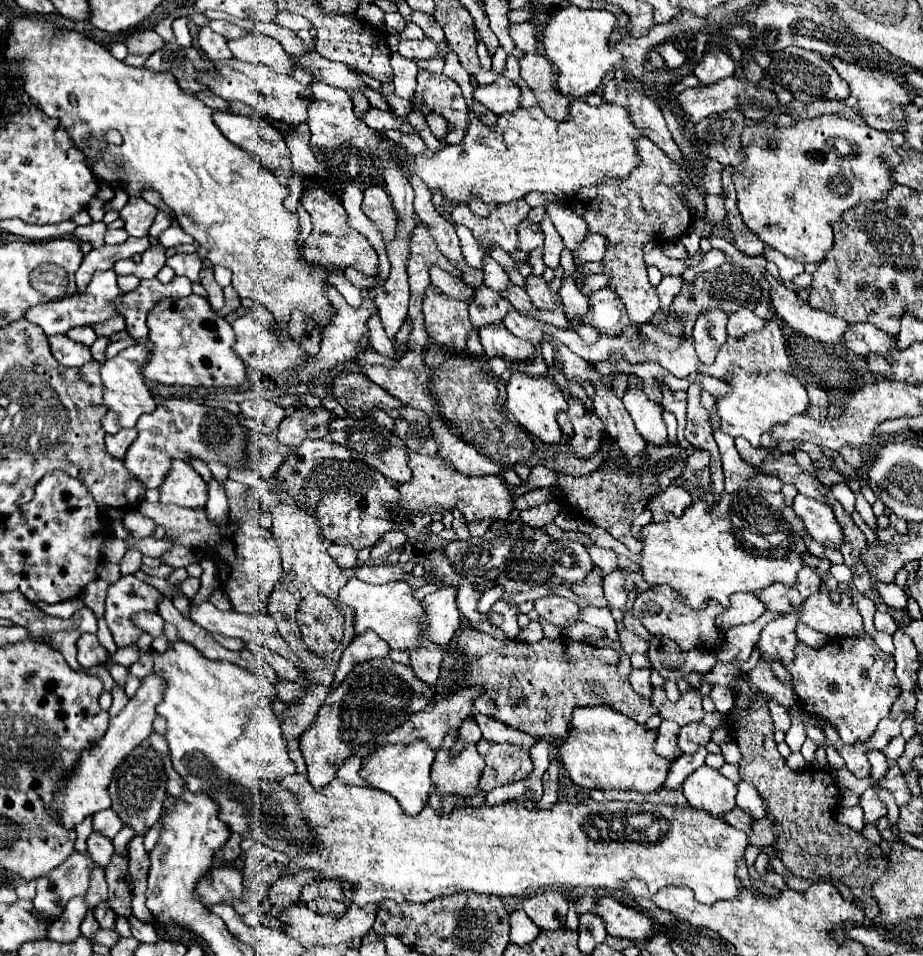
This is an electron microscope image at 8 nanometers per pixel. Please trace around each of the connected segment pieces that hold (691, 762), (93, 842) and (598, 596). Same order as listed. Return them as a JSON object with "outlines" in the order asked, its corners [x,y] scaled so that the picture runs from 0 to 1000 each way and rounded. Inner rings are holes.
{"outlines":[[[[757,780],[757,785],[749,791],[749,789],[738,789],[729,795],[727,799],[727,810],[723,812],[723,818],[718,824],[729,824],[729,820],[740,820],[742,814],[755,805],[757,801],[764,799],[764,791],[766,791],[766,785],[764,780]]],[[[99,870],[99,874],[94,877],[94,887],[96,887],[96,893],[103,897],[105,906],[114,908],[118,904],[122,893],[122,883],[109,870]]],[[[645,594],[629,611],[621,611],[619,617],[634,626],[640,634],[647,634],[647,636],[658,636],[658,628],[653,623],[653,598],[651,594]]]]}

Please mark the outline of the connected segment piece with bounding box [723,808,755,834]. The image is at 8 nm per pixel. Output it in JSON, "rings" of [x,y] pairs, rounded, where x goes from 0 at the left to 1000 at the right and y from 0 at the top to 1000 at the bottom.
{"rings":[[[796,845],[792,851],[785,851],[783,856],[785,856],[785,860],[790,860],[792,864],[796,864],[798,868],[805,868],[807,872],[814,872],[814,864],[816,864],[818,858],[816,858],[814,851],[809,851],[807,847]]]}

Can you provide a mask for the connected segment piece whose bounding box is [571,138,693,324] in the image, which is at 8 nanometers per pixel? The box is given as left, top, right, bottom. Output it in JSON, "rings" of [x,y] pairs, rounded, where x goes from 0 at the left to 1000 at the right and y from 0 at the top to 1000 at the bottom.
{"rings":[[[703,144],[692,146],[692,178],[686,178],[675,190],[658,190],[658,195],[632,197],[619,209],[619,215],[632,224],[632,230],[640,236],[640,245],[649,243],[660,249],[655,274],[655,287],[662,289],[660,301],[664,301],[675,314],[681,333],[688,339],[705,337],[714,324],[714,312],[710,299],[701,293],[701,282],[694,282],[694,259],[699,253],[710,251],[712,255],[736,251],[738,245],[749,236],[749,220],[744,215],[744,199],[738,182],[751,180],[751,174],[742,169],[736,174]]]}

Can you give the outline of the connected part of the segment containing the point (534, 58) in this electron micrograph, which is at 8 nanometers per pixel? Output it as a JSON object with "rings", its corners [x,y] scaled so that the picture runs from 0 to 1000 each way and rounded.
{"rings":[[[569,56],[564,63],[564,82],[580,96],[584,111],[599,126],[612,126],[616,121],[619,105],[606,96],[603,77],[597,65],[586,56]]]}

